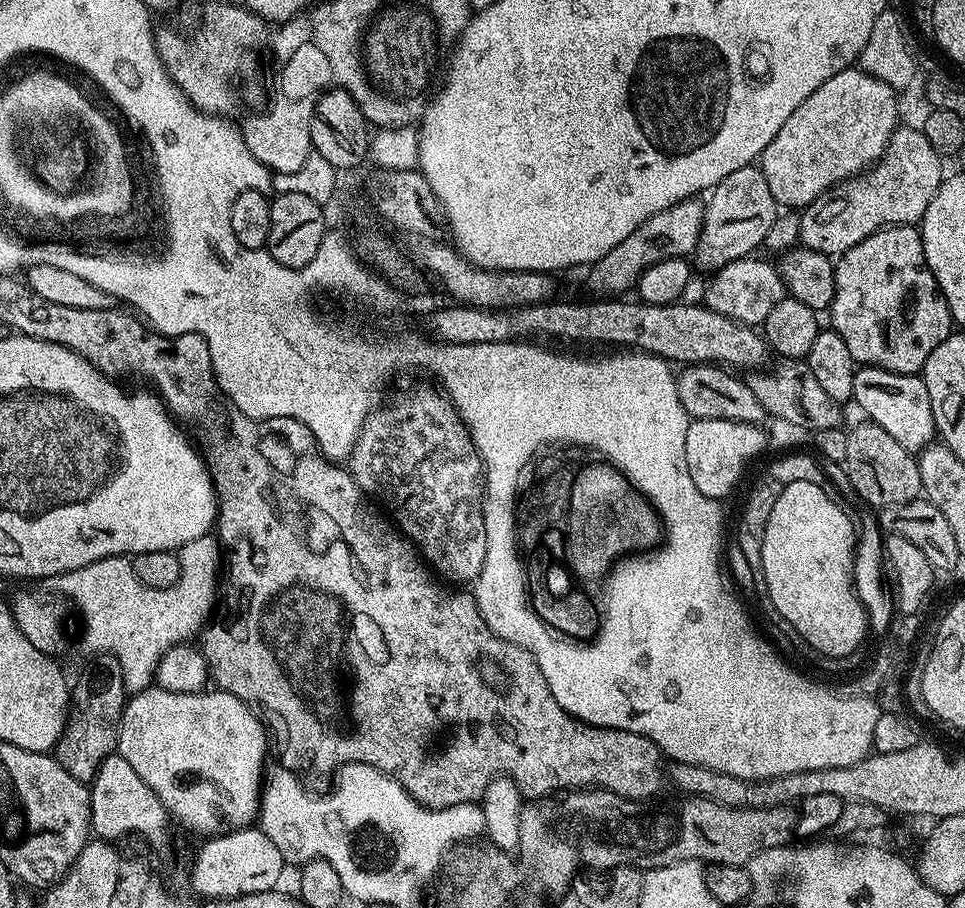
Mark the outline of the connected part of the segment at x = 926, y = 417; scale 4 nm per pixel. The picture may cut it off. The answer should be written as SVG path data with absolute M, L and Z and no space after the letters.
M875 366L857 367L852 400L865 412L863 415L867 419L882 426L886 434L890 434L894 442L906 446L908 452L919 454L937 435L930 394L926 394L926 386L919 375L907 376Z

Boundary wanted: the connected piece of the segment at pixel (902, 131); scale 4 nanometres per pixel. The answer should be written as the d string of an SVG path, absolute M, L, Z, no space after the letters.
M897 127L880 159L867 172L835 185L819 200L799 213L801 232L799 243L812 251L839 258L846 250L858 246L870 234L897 224L919 225L926 214L926 206L934 198L946 171L942 157L926 142L926 134L919 127Z

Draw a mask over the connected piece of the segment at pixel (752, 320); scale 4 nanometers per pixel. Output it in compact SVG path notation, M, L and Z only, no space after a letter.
M755 255L745 256L743 260L735 260L718 269L702 297L706 307L743 324L763 325L770 310L786 299L786 289L779 267L756 259Z

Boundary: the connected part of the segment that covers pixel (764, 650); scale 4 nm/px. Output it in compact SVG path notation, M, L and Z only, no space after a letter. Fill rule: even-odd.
M513 342L510 344L447 344L441 343L440 347L440 380L443 391L446 393L453 406L458 410L458 414L462 418L462 422L466 426L466 430L472 435L474 446L480 455L480 461L484 463L484 525L486 526L486 558L482 562L482 570L476 576L474 581L474 595L476 605L482 614L482 618L486 622L486 626L490 626L490 630L498 638L502 638L511 644L522 646L534 659L538 662L538 666L542 670L542 674L546 678L546 686L550 690L550 694L554 694L554 698L558 702L558 706L562 706L562 710L566 710L576 720L581 720L583 724L593 724L599 728L617 728L618 730L626 730L634 734L642 734L649 736L655 744L662 749L665 757L669 756L669 761L679 762L681 764L697 764L703 768L713 768L716 772L722 774L730 774L734 778L742 778L743 780L773 780L775 776L785 776L786 774L794 774L795 772L809 772L810 770L826 770L827 768L845 768L851 764L857 764L861 758L858 753L858 738L863 738L866 734L870 734L870 725L876 724L876 708L868 705L868 700L831 700L827 692L815 692L808 688L809 681L804 676L797 678L792 675L791 663L783 664L780 656L752 629L752 624L748 621L748 616L744 613L742 605L736 601L734 593L728 589L728 584L724 581L724 576L720 573L720 531L724 528L724 516L720 513L722 507L721 501L714 498L706 498L706 494L702 494L702 490L698 490L698 486L694 486L694 478L690 478L690 470L686 466L686 430L690 423L690 417L684 408L680 406L678 398L678 386L676 385L677 373L674 371L673 365L669 361L664 360L660 356L649 356L646 352L639 350L616 350L613 356L567 356L564 352L551 352L548 348L539 348L536 342ZM540 440L585 440L588 444L596 444L596 448L604 448L604 452L608 452L608 456L612 456L612 460L616 460L616 464L620 464L620 468L624 468L628 472L628 476L632 476L632 480L636 480L636 484L641 484L649 494L652 500L656 500L656 504L660 504L660 508L664 508L664 516L668 516L668 528L672 528L672 541L670 542L670 550L660 552L656 556L648 556L641 560L631 560L629 564L617 563L615 567L607 573L606 587L602 593L603 599L608 599L608 609L605 607L602 612L600 625L604 627L604 636L600 639L600 644L596 644L592 648L579 648L577 644L568 644L568 640L556 640L556 636L552 636L552 632L548 632L548 628L544 628L540 624L540 620L536 620L536 609L528 595L526 586L520 580L520 564L516 564L516 556L512 552L512 499L516 497L516 491L520 485L518 474L520 468L524 468L524 460L528 460L528 452L532 452L532 448L536 448L536 444L540 444Z

